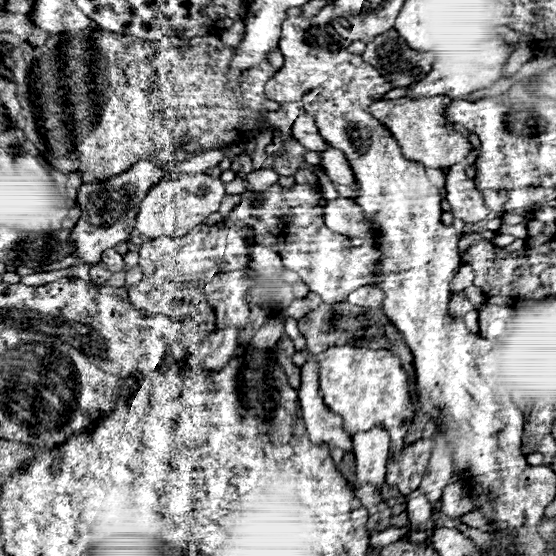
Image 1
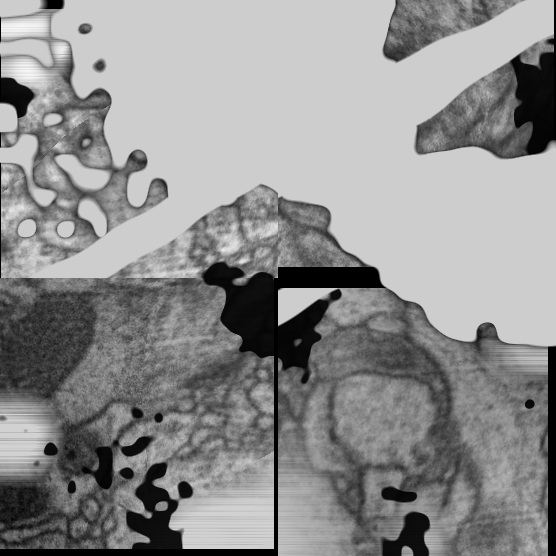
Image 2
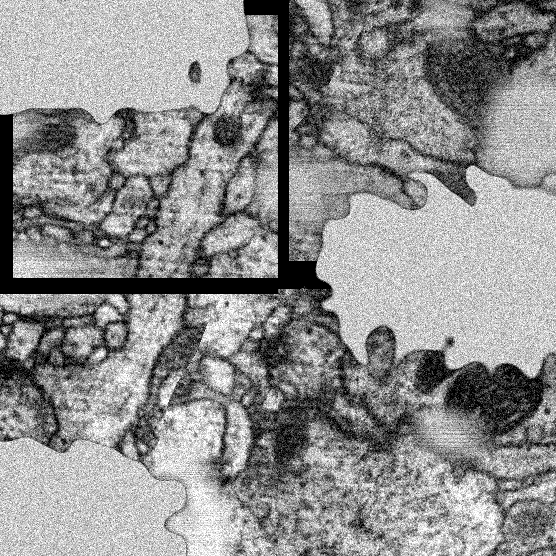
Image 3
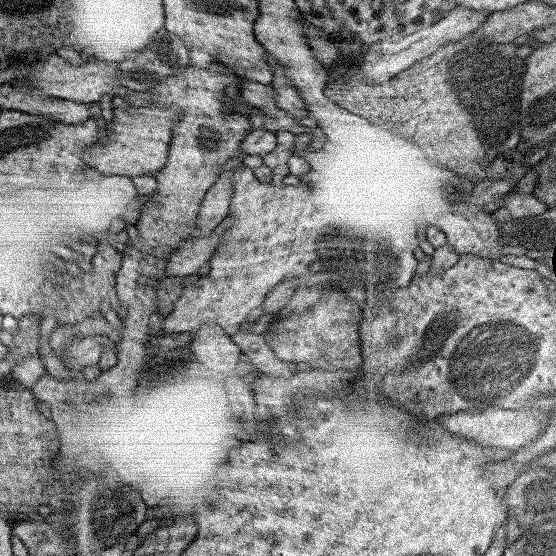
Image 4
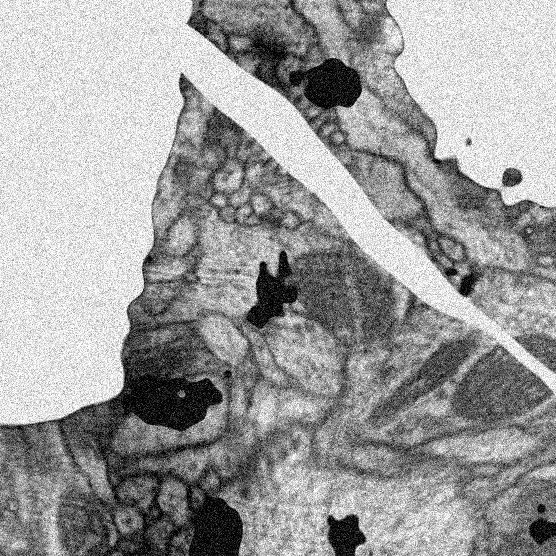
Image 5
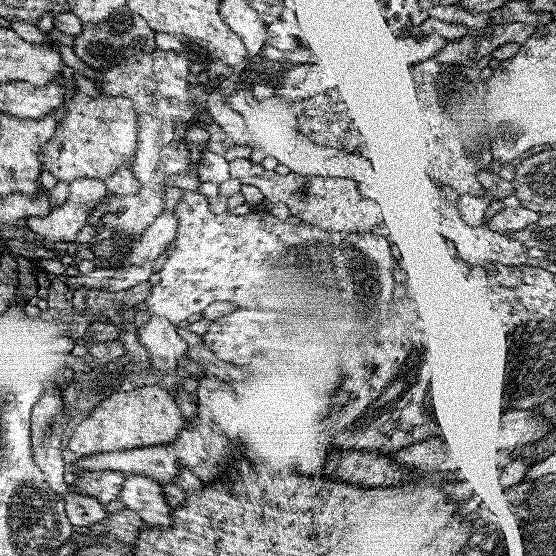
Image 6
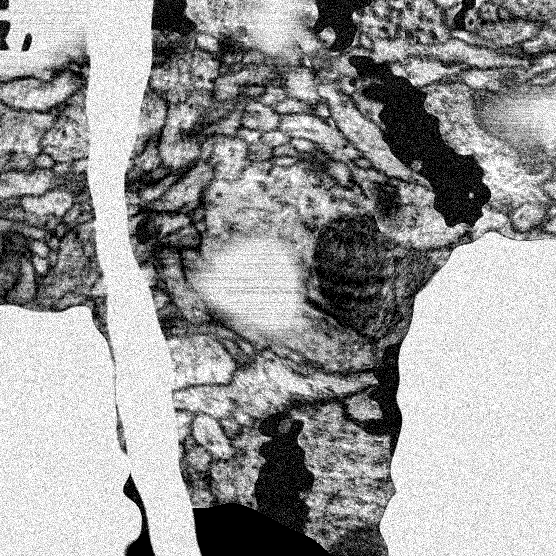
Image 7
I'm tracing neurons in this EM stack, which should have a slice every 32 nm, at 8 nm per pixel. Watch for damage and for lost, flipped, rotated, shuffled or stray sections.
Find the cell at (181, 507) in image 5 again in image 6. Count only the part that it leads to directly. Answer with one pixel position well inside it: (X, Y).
(143, 497)

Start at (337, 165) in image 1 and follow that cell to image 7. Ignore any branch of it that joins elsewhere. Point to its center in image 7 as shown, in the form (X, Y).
(184, 196)

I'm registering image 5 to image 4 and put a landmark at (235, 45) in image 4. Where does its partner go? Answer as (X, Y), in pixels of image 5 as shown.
(275, 21)

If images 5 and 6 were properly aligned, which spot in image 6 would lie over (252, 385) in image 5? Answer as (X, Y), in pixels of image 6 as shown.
(195, 386)

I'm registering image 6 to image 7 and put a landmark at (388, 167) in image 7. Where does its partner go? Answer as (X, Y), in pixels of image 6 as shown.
(303, 166)

